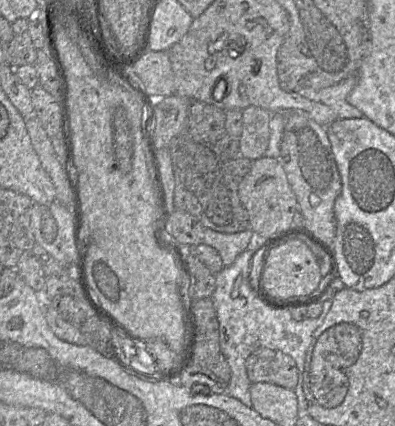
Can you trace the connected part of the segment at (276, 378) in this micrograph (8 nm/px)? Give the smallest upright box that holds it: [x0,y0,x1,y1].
[246,348,299,390]

